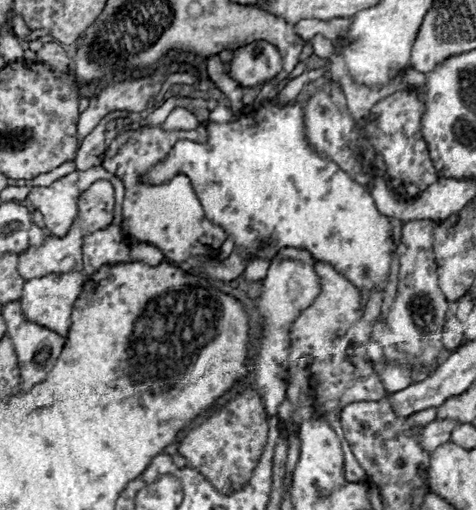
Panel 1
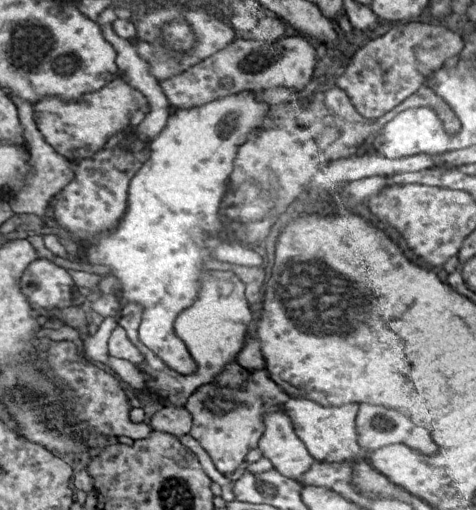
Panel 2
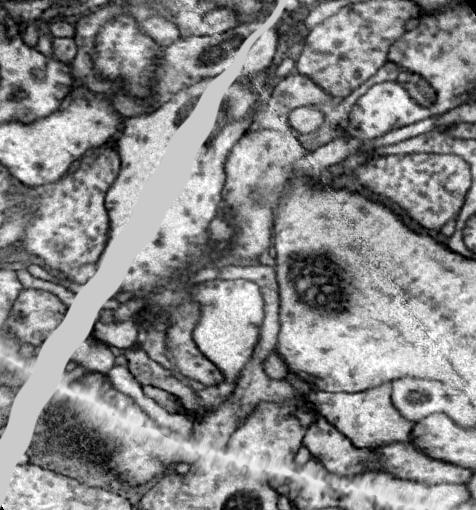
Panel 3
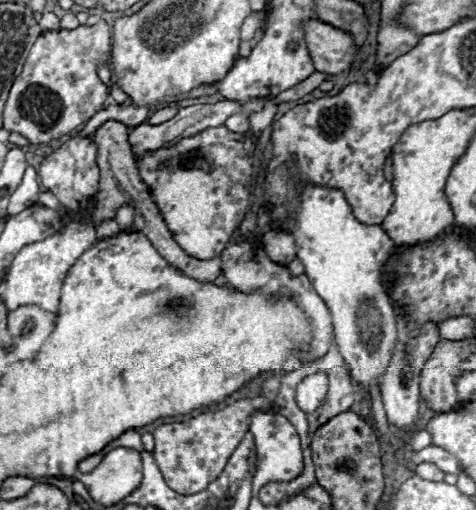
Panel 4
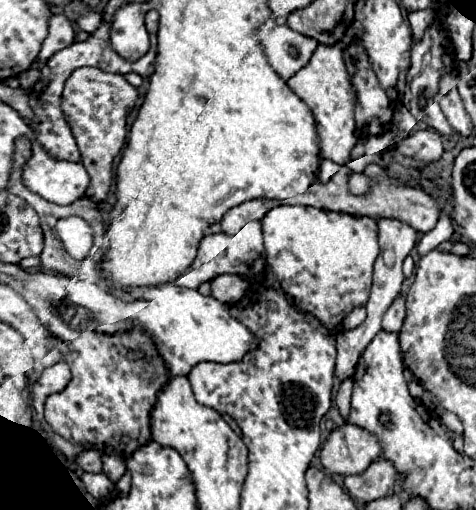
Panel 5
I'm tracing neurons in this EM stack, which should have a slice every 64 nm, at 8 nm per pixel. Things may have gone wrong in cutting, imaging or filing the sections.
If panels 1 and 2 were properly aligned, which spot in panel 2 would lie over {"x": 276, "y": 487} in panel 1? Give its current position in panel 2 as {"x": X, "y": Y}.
{"x": 455, "y": 166}

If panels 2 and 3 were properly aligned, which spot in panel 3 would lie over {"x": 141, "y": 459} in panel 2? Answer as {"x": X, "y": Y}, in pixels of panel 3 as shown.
{"x": 200, "y": 483}

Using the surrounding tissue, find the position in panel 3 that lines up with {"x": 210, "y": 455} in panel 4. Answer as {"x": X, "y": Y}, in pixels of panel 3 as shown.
{"x": 422, "y": 170}

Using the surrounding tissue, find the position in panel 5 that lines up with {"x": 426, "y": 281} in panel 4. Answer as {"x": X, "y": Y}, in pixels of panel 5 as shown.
{"x": 115, "y": 381}

